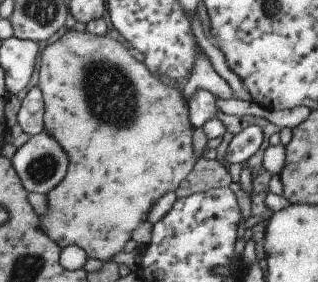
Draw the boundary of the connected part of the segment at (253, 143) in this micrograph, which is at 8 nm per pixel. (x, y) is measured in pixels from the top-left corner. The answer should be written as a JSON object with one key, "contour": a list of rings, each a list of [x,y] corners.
{"contour":[[[248,124],[231,139],[226,149],[226,162],[233,164],[249,160],[251,155],[259,151],[263,141],[265,141],[265,135],[261,126]]]}

